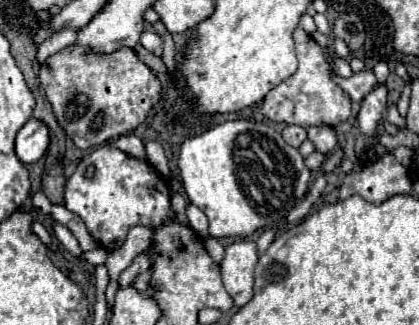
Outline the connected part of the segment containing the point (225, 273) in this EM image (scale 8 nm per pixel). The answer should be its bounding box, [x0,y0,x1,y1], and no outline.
[220,240,258,308]

